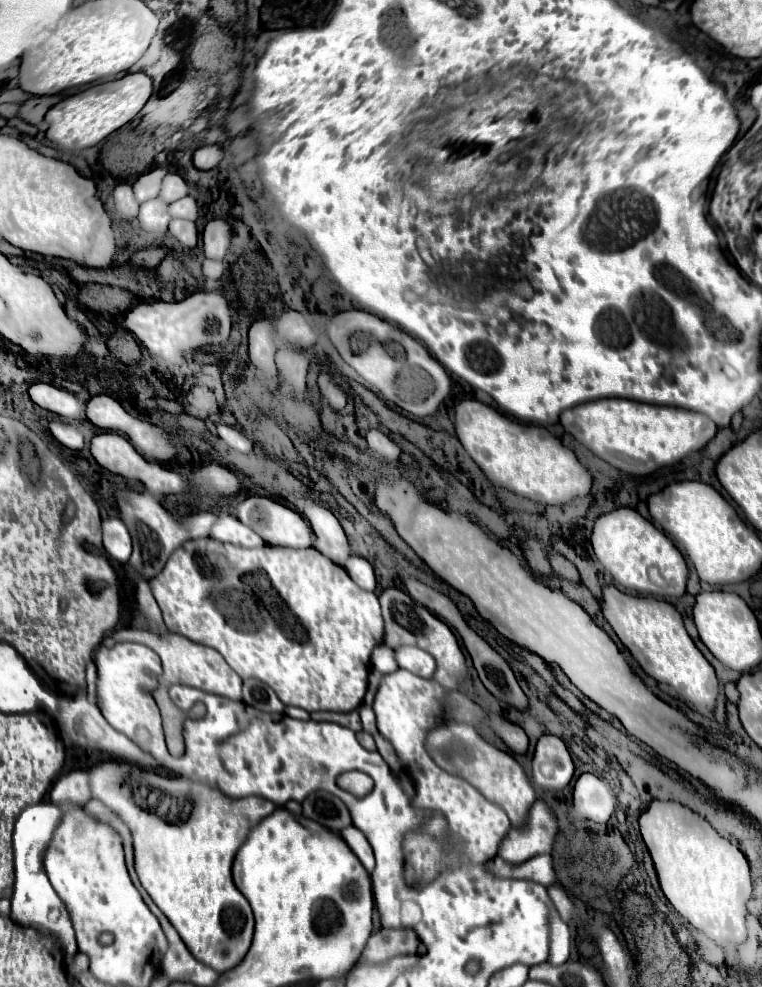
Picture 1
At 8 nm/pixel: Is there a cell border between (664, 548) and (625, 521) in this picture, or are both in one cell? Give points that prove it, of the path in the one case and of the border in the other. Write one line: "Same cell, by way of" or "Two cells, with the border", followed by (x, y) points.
Same cell, by way of (665, 544), (648, 529)

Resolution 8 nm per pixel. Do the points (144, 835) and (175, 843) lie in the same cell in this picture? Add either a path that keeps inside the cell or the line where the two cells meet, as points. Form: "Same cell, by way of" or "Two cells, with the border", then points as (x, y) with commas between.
Same cell, by way of (159, 836)

